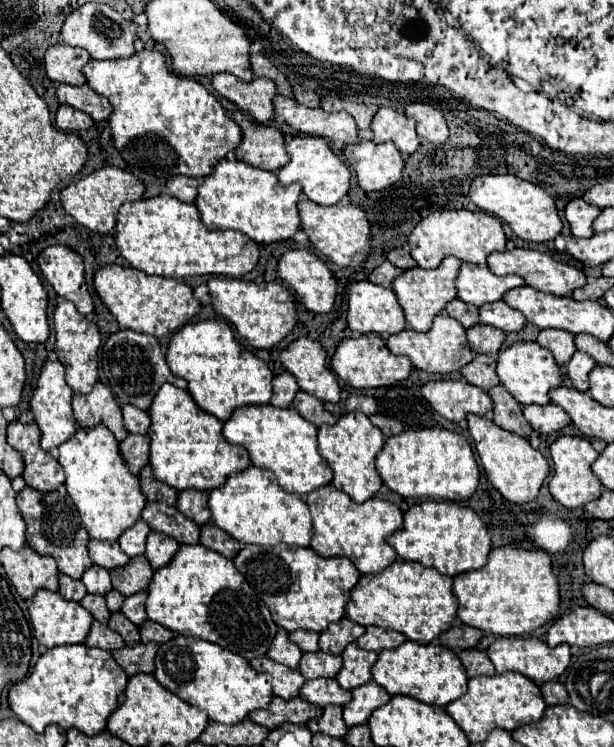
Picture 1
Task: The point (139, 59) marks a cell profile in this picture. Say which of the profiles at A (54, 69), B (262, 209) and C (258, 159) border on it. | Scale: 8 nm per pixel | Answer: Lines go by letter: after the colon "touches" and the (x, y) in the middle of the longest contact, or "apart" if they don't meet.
A: touches (83, 72)
B: touches (214, 167)
C: touches (240, 128)

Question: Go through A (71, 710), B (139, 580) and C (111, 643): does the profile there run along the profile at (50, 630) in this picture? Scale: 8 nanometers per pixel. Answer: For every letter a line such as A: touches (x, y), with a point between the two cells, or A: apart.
A: touches (64, 644)
B: apart
C: touches (88, 631)

